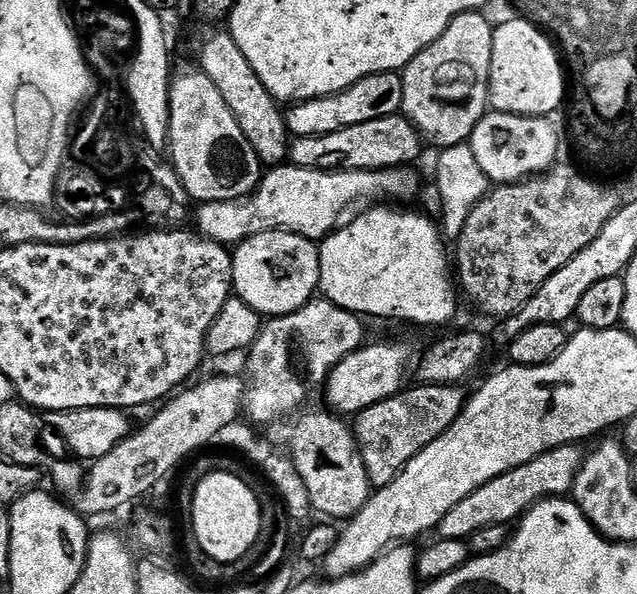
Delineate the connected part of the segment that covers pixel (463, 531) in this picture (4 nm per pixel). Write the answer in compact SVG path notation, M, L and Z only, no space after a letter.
M575 445L555 447L525 465L493 477L493 481L478 487L469 493L469 497L457 501L449 513L445 513L437 528L438 538L466 540L489 526L514 524L527 508L535 506L541 499L566 496L575 483L575 475L583 461L584 452L579 450Z

